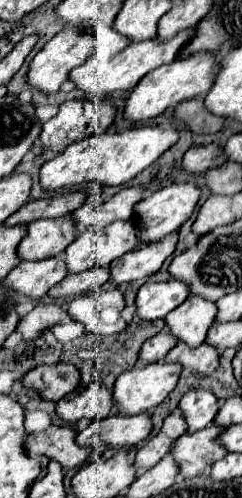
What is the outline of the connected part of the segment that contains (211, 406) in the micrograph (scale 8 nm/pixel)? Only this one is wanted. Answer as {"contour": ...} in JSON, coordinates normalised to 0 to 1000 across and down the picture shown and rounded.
{"contour":[[[789,781],[756,793],[740,821],[764,829],[764,845],[781,853],[773,865],[822,865],[880,849],[905,825],[905,801],[888,797],[880,785]]]}

